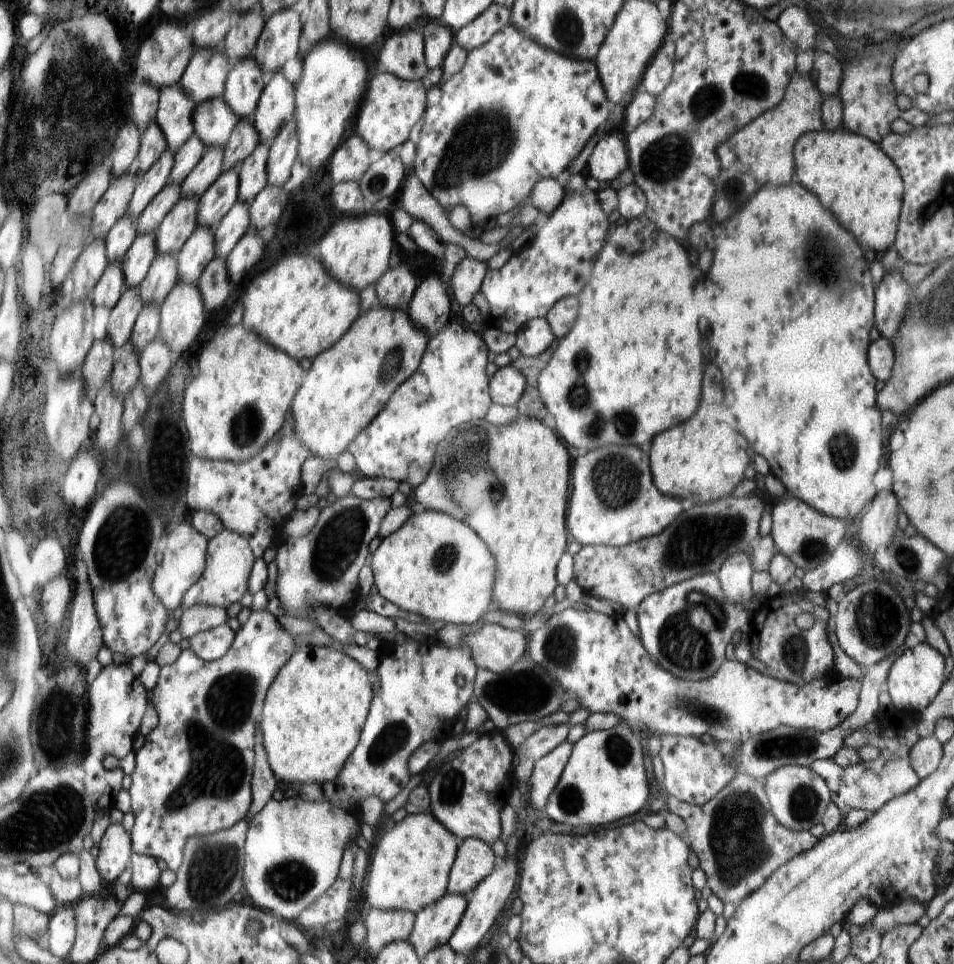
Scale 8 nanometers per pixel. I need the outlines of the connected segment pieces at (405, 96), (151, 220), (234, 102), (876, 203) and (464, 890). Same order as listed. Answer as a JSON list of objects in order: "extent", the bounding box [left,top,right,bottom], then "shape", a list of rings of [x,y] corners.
[{"extent":[357,72,426,156],"shape":[[[389,72],[376,74],[370,80],[370,88],[357,115],[357,132],[374,156],[381,155],[390,152],[396,146],[404,145],[412,126],[422,118],[424,112],[426,92],[422,82],[402,80]]]},{"extent":[138,183,183,236],"shape":[[[168,183],[168,186],[154,198],[154,202],[142,214],[138,224],[138,236],[158,232],[164,220],[176,208],[176,204],[182,200],[183,195],[180,184]]]},{"extent":[225,58,270,120],"shape":[[[254,58],[233,65],[225,99],[238,120],[253,120],[262,89],[270,75]]]},{"extent":[793,128,903,257],"shape":[[[845,128],[806,133],[806,138],[798,142],[798,150],[793,150],[793,157],[798,158],[798,180],[822,198],[838,218],[842,218],[842,226],[854,234],[863,249],[874,250],[880,257],[894,248],[896,231],[903,202],[903,180],[898,167],[890,160],[889,155],[881,149],[879,143],[872,142],[862,135],[852,134]]]},{"extent":[446,838,494,898],"shape":[[[479,838],[460,841],[446,892],[468,898],[469,894],[492,874],[492,866],[494,854],[488,843]]]}]

